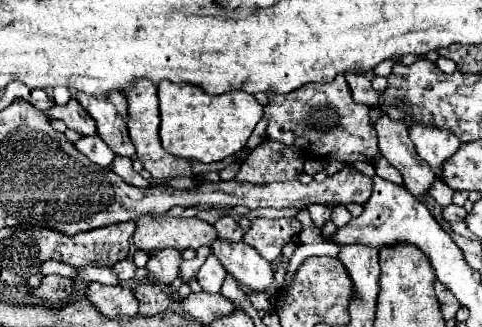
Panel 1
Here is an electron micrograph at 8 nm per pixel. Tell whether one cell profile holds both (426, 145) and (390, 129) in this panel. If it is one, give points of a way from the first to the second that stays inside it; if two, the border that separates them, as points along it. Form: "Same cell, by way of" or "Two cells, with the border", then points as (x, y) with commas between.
Two cells, with the border (408, 127), (409, 136), (415, 145), (417, 154), (420, 156), (420, 159), (425, 160), (436, 172), (437, 178)

